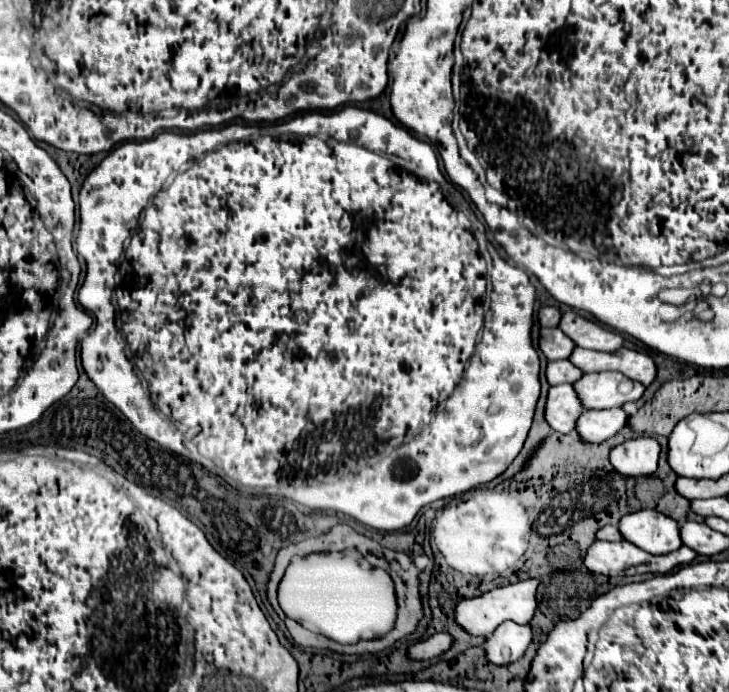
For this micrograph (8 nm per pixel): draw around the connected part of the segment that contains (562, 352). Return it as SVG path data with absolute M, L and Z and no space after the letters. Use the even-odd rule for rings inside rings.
M559 327L541 329L539 337L541 337L539 347L541 347L543 355L547 357L547 361L567 359L573 353L573 349L575 349L575 343Z

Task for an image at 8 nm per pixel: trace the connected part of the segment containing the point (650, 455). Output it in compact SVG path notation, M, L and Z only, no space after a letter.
M653 437L629 439L611 449L609 461L621 475L651 475L657 469L661 447Z

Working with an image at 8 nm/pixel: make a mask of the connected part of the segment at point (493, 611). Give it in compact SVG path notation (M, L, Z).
M527 579L527 581L517 581L513 585L507 587L499 587L493 591L487 591L479 597L471 597L471 599L463 599L455 605L455 623L463 627L463 631L467 631L473 637L487 637L491 635L503 621L515 621L519 625L525 625L531 621L533 611L537 607L535 601L535 591L537 591L539 579Z

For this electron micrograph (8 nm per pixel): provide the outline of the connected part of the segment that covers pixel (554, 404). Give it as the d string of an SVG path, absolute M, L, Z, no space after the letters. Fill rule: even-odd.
M555 385L549 389L545 403L545 419L555 431L559 433L573 431L581 411L583 411L581 401L571 385Z

